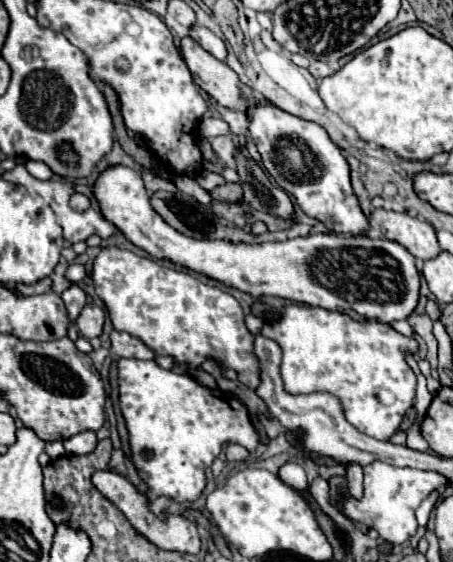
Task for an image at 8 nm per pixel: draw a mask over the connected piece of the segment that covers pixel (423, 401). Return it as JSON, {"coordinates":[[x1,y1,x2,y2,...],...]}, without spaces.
{"coordinates":[[420,374,418,376,418,386,416,386,416,400,414,400,414,408,416,408,416,416,422,418,426,414,426,408,430,406,432,394,426,388,426,378]]}

